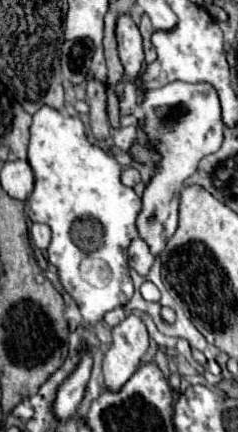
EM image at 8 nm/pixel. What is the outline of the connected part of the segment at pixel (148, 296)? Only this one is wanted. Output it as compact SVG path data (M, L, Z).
M144 281L142 287L140 287L140 293L142 293L142 297L146 301L154 301L156 303L160 299L160 291L158 291L158 287L152 281Z

